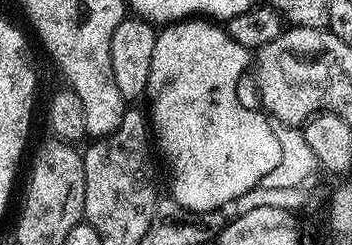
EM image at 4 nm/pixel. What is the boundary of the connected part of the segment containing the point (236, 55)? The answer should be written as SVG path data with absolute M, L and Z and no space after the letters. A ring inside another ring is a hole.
M194 16L188 20L182 20L166 25L157 30L157 39L155 40L155 53L151 56L151 76L149 77L149 89L147 99L149 98L149 110L151 115L151 134L161 145L161 150L165 153L165 158L169 161L169 174L173 177L173 190L171 196L183 208L188 210L221 210L222 206L228 201L235 201L237 197L243 196L249 189L262 185L266 181L269 173L273 172L275 166L279 164L281 158L280 142L275 138L275 133L271 130L269 118L266 117L260 109L248 110L243 103L237 99L237 85L241 82L241 77L245 74L245 69L251 66L251 52L243 48L243 44L235 44L231 40L228 29L224 25L218 24L213 20L202 20Z

